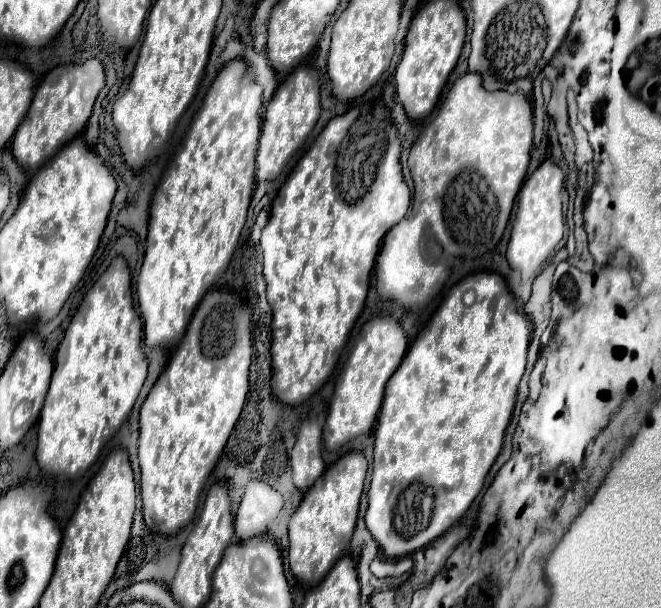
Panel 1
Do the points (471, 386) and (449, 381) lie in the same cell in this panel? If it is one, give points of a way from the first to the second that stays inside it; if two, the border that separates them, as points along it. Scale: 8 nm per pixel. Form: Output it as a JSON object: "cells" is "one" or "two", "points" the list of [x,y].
{"cells":"one","points":[[466,393]]}

